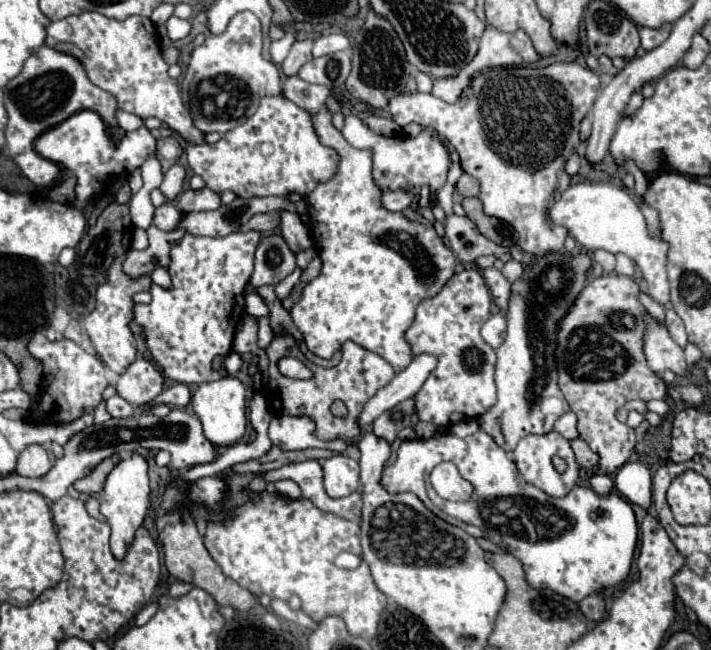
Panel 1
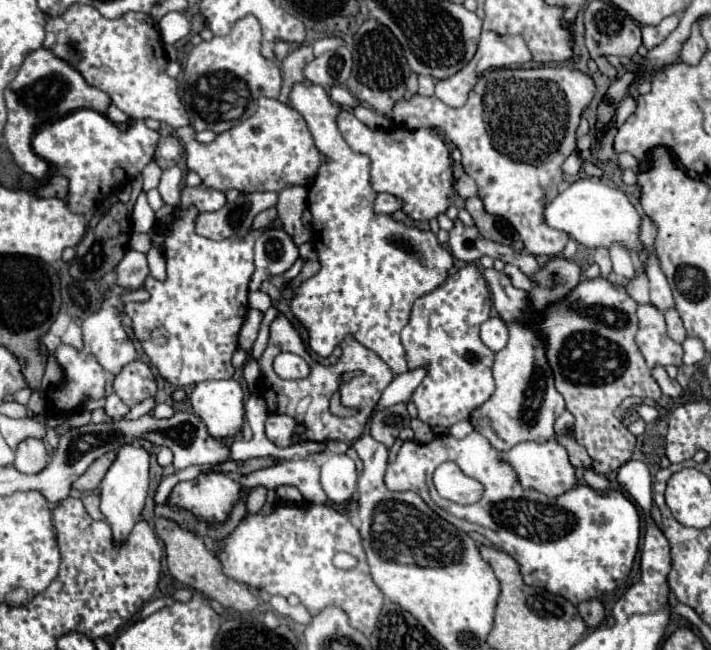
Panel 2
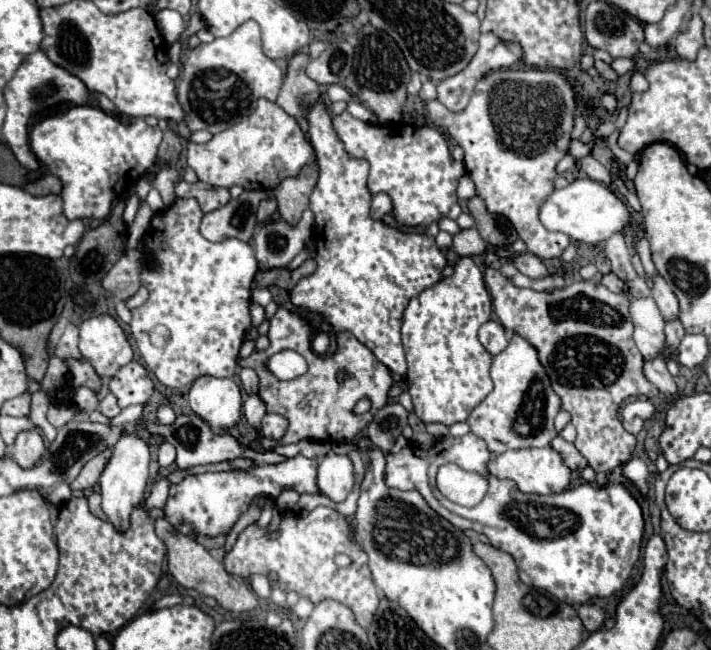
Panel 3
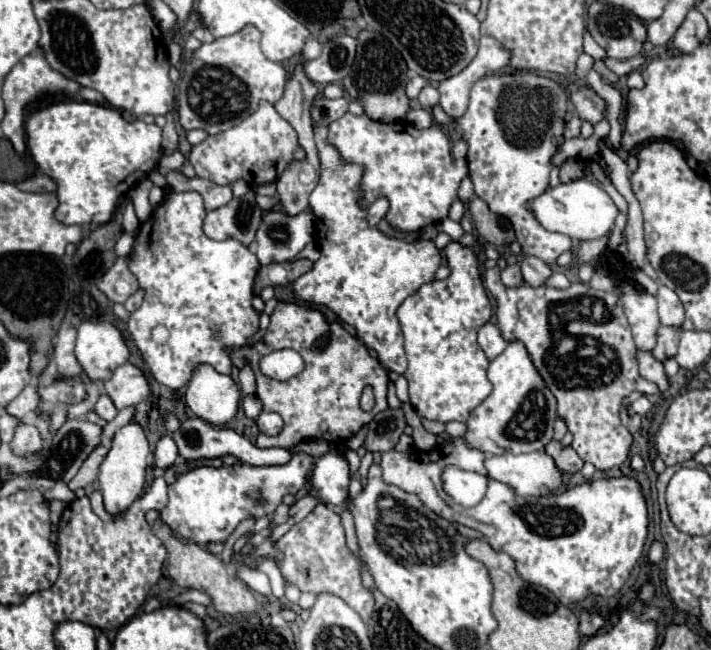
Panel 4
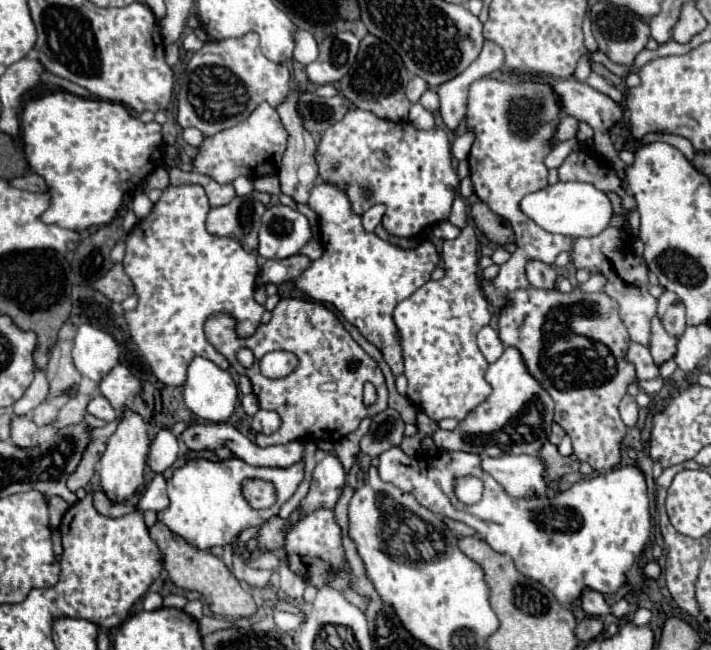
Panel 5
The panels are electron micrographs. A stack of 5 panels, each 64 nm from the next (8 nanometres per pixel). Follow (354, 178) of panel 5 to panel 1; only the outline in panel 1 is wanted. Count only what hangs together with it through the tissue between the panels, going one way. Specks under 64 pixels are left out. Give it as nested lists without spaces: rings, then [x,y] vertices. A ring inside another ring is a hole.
[[[350,114],[350,116],[344,118],[342,136],[354,148],[370,148],[370,150],[374,150],[374,180],[376,180],[376,184],[382,190],[410,188],[414,192],[414,196],[416,196],[412,208],[416,208],[418,192],[420,192],[420,188],[424,184],[430,186],[432,198],[434,198],[434,192],[446,184],[446,176],[448,176],[448,168],[450,168],[450,154],[448,154],[446,146],[438,140],[438,136],[428,132],[428,130],[422,130],[416,138],[408,138],[408,136],[406,138],[404,136],[384,138],[384,136],[372,132],[358,116]]]

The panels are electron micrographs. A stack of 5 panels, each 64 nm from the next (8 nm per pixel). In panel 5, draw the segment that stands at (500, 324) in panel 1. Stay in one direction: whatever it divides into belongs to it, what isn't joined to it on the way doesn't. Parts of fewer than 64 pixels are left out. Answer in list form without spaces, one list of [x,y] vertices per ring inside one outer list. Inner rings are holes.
[[[484,326],[478,332],[478,348],[480,348],[480,352],[484,354],[484,358],[488,362],[496,362],[500,358],[500,354],[504,352],[504,344],[500,342],[498,332],[490,326]]]

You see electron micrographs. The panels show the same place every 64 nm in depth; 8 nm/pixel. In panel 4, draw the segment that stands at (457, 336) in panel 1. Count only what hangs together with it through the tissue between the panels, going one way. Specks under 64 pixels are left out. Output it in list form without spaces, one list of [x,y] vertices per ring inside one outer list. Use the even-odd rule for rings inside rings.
[[[450,242],[444,252],[452,274],[446,280],[424,284],[414,296],[406,298],[398,308],[398,320],[408,358],[404,376],[410,386],[410,402],[420,418],[446,424],[452,420],[466,422],[470,412],[492,392],[486,378],[490,362],[476,342],[478,328],[492,316],[492,304],[484,290],[474,250]]]

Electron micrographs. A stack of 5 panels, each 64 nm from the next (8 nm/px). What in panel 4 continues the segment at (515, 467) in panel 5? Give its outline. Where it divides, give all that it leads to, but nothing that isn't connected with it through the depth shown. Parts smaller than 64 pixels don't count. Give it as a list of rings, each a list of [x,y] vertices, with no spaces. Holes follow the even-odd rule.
[[[536,450],[528,454],[504,452],[500,456],[488,456],[484,464],[490,478],[512,486],[520,496],[548,496],[556,492],[564,482],[564,474],[556,466],[556,462],[552,462],[552,456],[548,456],[544,450]]]

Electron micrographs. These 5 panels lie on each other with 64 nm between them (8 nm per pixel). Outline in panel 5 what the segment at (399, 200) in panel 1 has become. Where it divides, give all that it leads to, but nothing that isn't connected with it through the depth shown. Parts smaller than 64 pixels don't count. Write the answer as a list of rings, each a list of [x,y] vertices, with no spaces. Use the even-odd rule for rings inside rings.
[[[376,204],[376,206],[372,206],[368,212],[364,212],[364,214],[362,214],[364,228],[366,228],[368,232],[372,232],[372,230],[380,224],[384,212],[386,212],[386,206],[384,206],[384,204]]]

